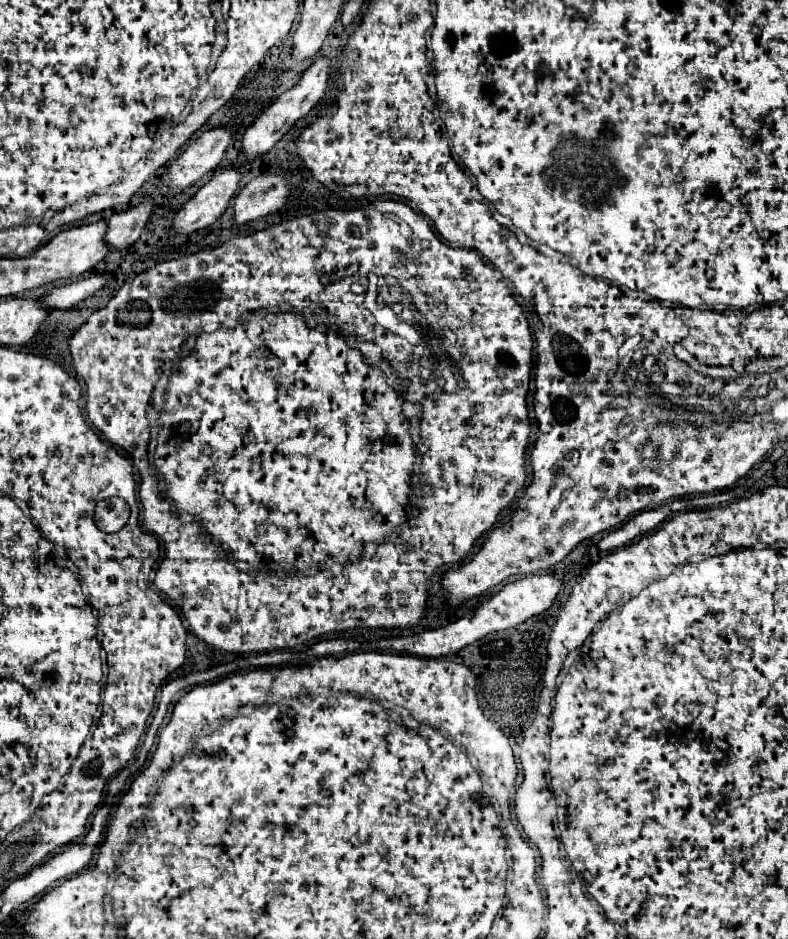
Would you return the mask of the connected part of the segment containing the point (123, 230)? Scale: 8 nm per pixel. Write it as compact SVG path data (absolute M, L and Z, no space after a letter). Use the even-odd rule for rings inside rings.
M140 204L136 208L130 208L126 212L116 212L108 218L108 230L106 230L106 244L110 250L122 250L122 248L128 248L132 246L144 224L148 222L150 218L150 204Z

